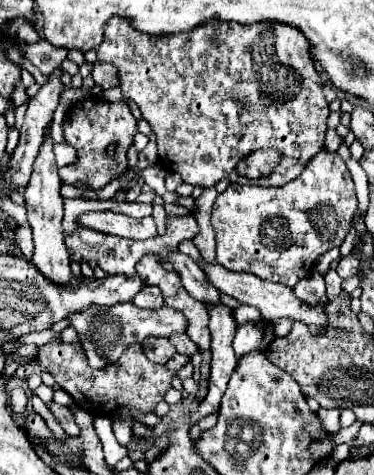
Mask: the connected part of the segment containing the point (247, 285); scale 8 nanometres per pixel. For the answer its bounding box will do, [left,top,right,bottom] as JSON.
[203,262,327,334]

